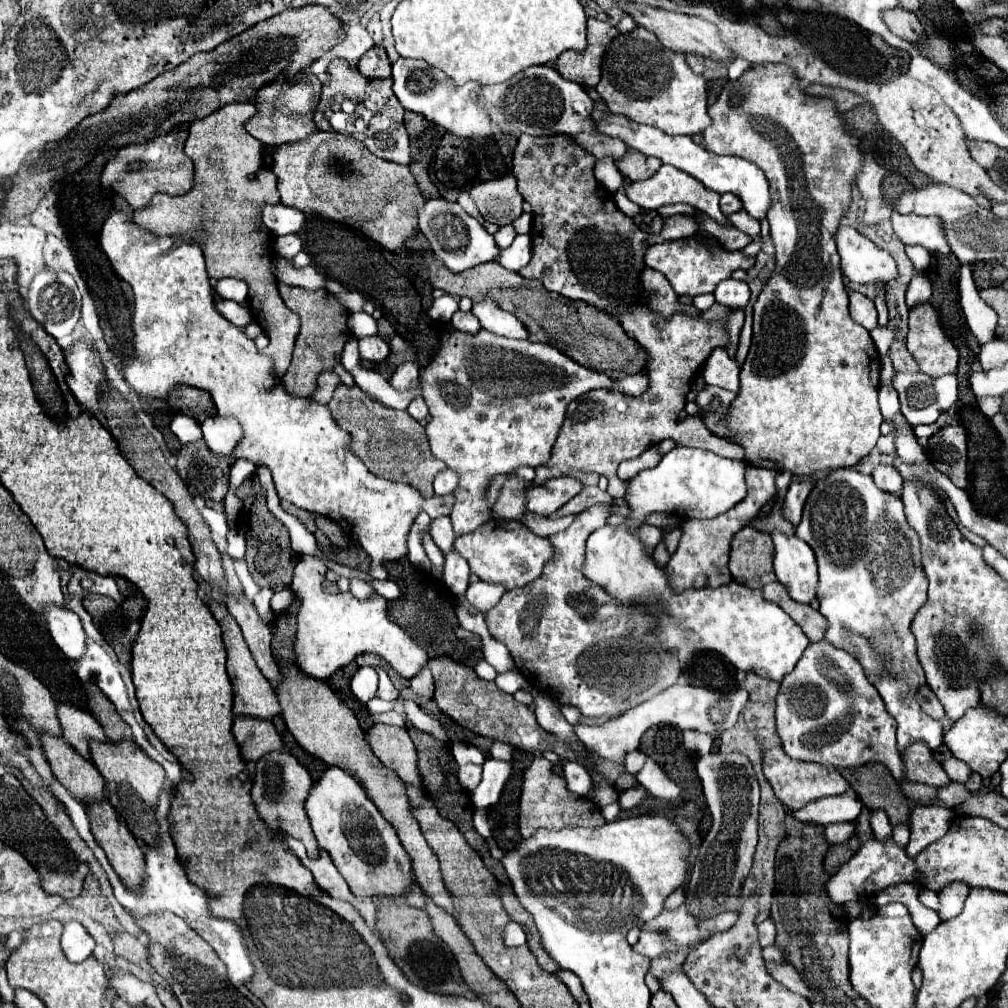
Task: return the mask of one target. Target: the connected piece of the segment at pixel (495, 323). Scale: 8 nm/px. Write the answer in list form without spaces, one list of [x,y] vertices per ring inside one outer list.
[[[480,295],[480,301],[474,301],[472,313],[480,319],[482,327],[504,337],[512,339],[526,339],[526,327],[508,311],[504,311],[492,297]]]

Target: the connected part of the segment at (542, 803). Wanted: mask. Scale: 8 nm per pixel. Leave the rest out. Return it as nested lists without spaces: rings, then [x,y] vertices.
[[[536,757],[524,773],[522,795],[520,795],[520,813],[518,827],[522,837],[530,837],[538,827],[562,829],[562,827],[600,827],[606,819],[600,813],[600,807],[592,799],[578,797],[566,787],[566,779],[552,771],[552,763],[544,757]]]

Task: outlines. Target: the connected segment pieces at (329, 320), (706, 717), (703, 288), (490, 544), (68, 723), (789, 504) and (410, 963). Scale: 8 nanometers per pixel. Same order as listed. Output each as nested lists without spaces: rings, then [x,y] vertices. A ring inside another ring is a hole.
[[[278,283],[280,297],[284,299],[286,307],[294,311],[300,317],[300,333],[296,337],[296,347],[294,347],[294,357],[292,363],[282,377],[282,385],[288,387],[292,395],[300,397],[310,397],[316,391],[316,379],[322,371],[334,369],[340,359],[342,359],[342,349],[344,343],[352,337],[352,331],[348,329],[348,309],[340,303],[336,295],[332,295],[326,289],[304,289],[304,287],[294,287],[286,283]]]
[[[676,683],[662,693],[654,695],[652,699],[640,703],[638,707],[626,711],[624,715],[610,719],[604,725],[576,725],[576,735],[578,739],[598,755],[614,761],[614,763],[624,763],[624,755],[630,751],[638,749],[640,737],[658,723],[666,725],[678,725],[680,729],[694,729],[700,733],[718,733],[724,729],[730,729],[744,705],[748,703],[748,691],[746,689],[734,689],[728,693],[722,691],[712,691],[706,687],[694,687],[686,683]]]
[[[692,235],[688,239],[648,247],[646,263],[648,263],[648,267],[664,273],[670,285],[672,285],[672,289],[678,295],[696,297],[696,295],[702,295],[702,293],[712,293],[716,289],[718,281],[728,279],[732,271],[750,269],[754,265],[754,259],[748,259],[742,251],[720,249],[720,253],[712,253],[708,249],[708,245],[702,241],[700,235]]]
[[[490,519],[484,527],[478,527],[474,533],[460,535],[454,543],[458,545],[458,553],[468,561],[472,573],[486,583],[504,583],[506,589],[524,587],[534,581],[542,573],[544,563],[552,557],[550,541],[534,535],[520,521]]]
[[[68,703],[58,705],[58,719],[64,729],[64,739],[80,753],[86,761],[90,761],[90,741],[108,741],[102,727],[90,713],[80,711]]]
[[[794,481],[786,493],[786,501],[782,503],[782,515],[794,525],[798,527],[800,523],[800,515],[802,515],[802,507],[806,497],[810,495],[812,487],[816,485],[816,481]]]
[[[378,897],[378,919],[376,927],[380,933],[382,943],[386,945],[390,957],[394,963],[402,969],[402,973],[416,985],[440,993],[440,995],[460,995],[468,999],[476,999],[478,995],[470,991],[470,987],[464,983],[460,969],[456,967],[456,959],[448,945],[438,939],[438,935],[432,931],[432,923],[424,911],[418,911],[410,905],[406,905],[404,897]]]

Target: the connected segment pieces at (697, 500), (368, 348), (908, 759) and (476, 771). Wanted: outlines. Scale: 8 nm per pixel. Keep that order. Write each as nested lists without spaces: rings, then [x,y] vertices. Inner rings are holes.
[[[674,447],[670,453],[666,453],[662,457],[662,461],[654,467],[648,469],[646,473],[636,475],[630,483],[628,483],[628,493],[626,493],[626,503],[632,509],[630,513],[630,527],[638,527],[640,523],[644,523],[644,517],[650,513],[668,513],[692,519],[712,519],[728,509],[732,509],[736,503],[740,503],[746,497],[746,483],[744,483],[744,471],[746,471],[746,463],[744,461],[732,461],[726,457],[720,457],[712,451],[704,451],[704,449],[690,449],[690,447]]]
[[[372,335],[372,337],[362,337],[358,341],[358,347],[360,347],[360,357],[366,359],[366,361],[384,361],[390,353],[390,347],[388,343],[378,337],[378,335]]]
[[[914,743],[906,749],[904,765],[906,765],[906,777],[910,781],[928,783],[934,787],[942,787],[942,785],[950,783],[946,771],[934,759],[932,751],[924,743]]]
[[[468,763],[468,765],[462,765],[462,767],[458,769],[458,781],[460,781],[460,785],[462,785],[464,789],[468,789],[468,791],[476,789],[478,783],[480,783],[480,779],[482,779],[482,765]]]

